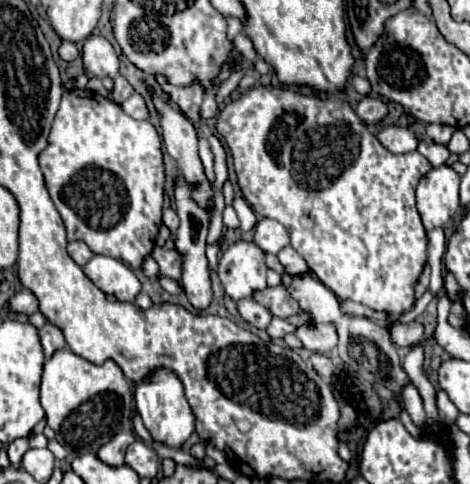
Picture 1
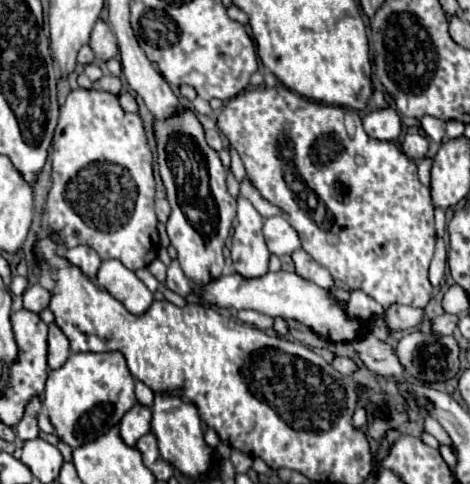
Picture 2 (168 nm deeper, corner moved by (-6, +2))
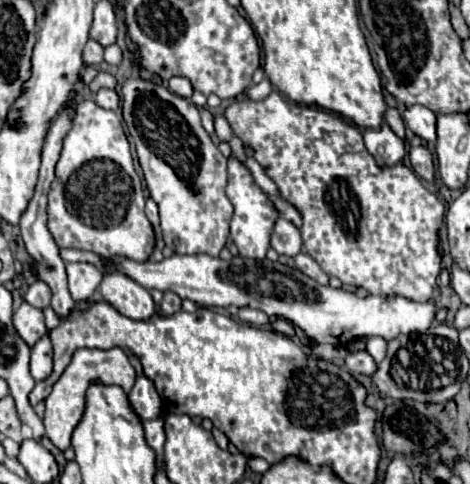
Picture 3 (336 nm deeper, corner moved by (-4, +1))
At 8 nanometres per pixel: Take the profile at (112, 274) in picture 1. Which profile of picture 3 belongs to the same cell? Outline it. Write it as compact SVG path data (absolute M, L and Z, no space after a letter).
M110 271L102 277L100 293L104 301L130 319L150 319L156 311L148 289L120 271Z

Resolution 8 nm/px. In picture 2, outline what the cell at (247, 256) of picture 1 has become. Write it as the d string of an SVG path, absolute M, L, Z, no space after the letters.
M238 196L236 202L238 202L238 224L234 228L230 248L234 270L244 278L258 278L268 272L268 258L270 258L270 252L262 236L264 218L246 198Z

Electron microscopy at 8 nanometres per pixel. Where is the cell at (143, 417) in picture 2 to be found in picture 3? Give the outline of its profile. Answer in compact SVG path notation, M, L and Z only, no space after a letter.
M144 375L136 379L136 385L128 393L128 399L140 421L152 421L162 415L162 403L154 391L154 383L150 383L150 379Z

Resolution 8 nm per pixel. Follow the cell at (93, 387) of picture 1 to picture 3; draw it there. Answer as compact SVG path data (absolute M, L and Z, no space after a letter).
M114 347L108 351L102 349L78 349L68 367L64 369L64 373L60 375L60 379L54 383L52 393L46 399L46 435L48 439L60 449L68 449L70 447L70 437L72 431L76 429L76 425L80 423L84 409L86 409L86 389L92 383L100 383L100 385L118 385L122 387L126 393L134 387L136 381L136 373L134 367L128 361L128 355Z

